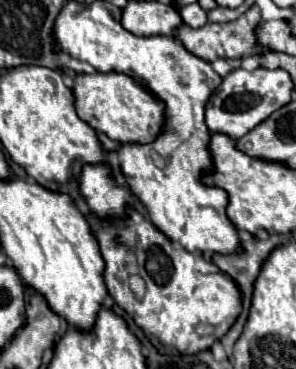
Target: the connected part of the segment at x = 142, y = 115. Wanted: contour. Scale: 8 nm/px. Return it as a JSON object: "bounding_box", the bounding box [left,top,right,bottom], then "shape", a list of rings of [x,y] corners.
{"bounding_box":[73,72,165,144],"shape":[[[117,72],[75,74],[73,98],[75,98],[75,110],[83,122],[87,122],[93,130],[103,132],[111,140],[117,140],[121,144],[153,142],[159,136],[165,122],[163,104],[149,90],[145,90],[125,74]]]}

